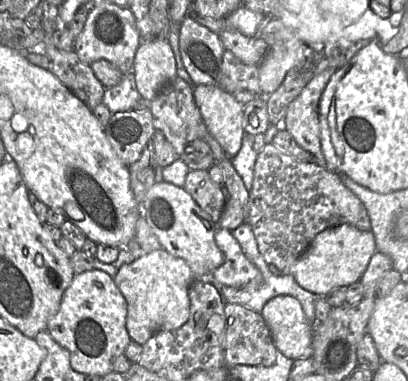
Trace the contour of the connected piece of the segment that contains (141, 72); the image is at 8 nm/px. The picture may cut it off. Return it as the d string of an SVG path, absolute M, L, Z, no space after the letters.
M143 40L136 52L131 73L135 76L136 88L141 97L148 102L153 100L177 76L176 58L168 40Z

